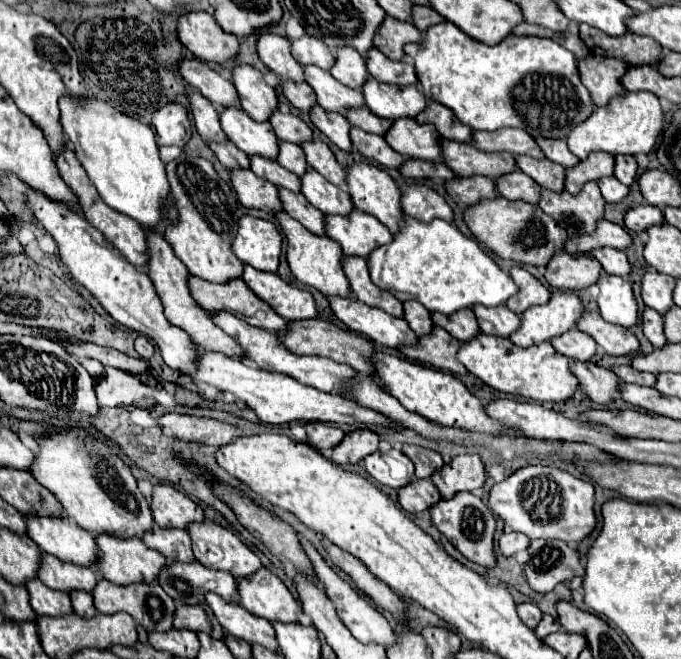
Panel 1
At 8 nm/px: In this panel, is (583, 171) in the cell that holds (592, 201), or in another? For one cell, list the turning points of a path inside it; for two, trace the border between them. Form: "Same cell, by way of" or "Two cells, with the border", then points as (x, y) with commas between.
Two cells, with the border (565, 189), (568, 192), (570, 192), (570, 194), (577, 194), (582, 189), (582, 186), (586, 185), (586, 182), (597, 181)

